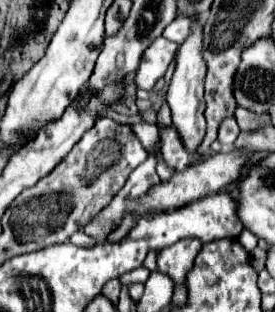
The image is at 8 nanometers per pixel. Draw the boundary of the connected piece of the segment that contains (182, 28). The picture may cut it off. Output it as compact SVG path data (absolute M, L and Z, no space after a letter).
M177 17L171 25L167 25L167 29L163 31L163 37L167 37L169 41L175 41L181 45L181 41L187 39L189 31L191 31L191 25L195 25L197 19L195 17Z

